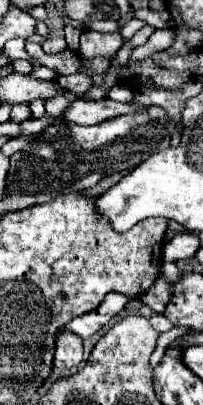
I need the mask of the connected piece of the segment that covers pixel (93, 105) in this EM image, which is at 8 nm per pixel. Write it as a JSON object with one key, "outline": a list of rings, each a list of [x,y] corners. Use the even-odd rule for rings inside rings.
{"outline":[[[102,98],[102,100],[74,100],[66,110],[64,110],[64,120],[66,122],[74,122],[78,126],[92,126],[104,120],[110,120],[114,116],[120,114],[130,114],[134,110],[146,110],[144,106],[136,106],[136,104],[120,104],[114,102],[110,98]]]}

